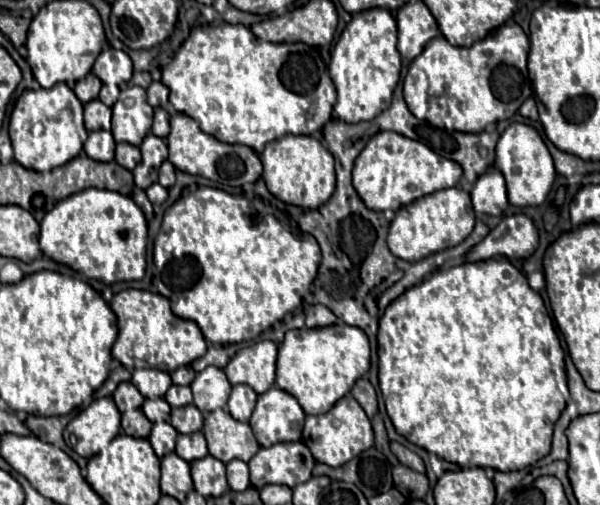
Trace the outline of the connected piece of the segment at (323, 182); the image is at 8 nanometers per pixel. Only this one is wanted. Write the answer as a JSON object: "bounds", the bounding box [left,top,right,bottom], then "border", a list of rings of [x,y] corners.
{"bounds":[261,135,335,209],"border":[[[283,135],[275,141],[269,141],[261,153],[261,161],[263,161],[263,179],[267,183],[267,189],[285,203],[317,209],[333,195],[335,189],[333,155],[315,137]]]}

